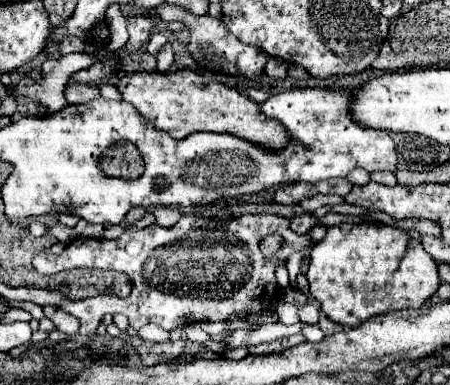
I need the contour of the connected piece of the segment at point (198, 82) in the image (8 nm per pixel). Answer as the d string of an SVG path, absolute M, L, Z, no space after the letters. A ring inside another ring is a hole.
M132 72L120 78L118 90L122 92L122 98L134 104L144 118L176 140L182 140L194 132L220 132L234 134L264 150L282 150L290 144L288 130L278 120L266 118L260 110L260 104L250 100L246 94L238 94L234 88L226 88L224 84L208 80L200 72Z

